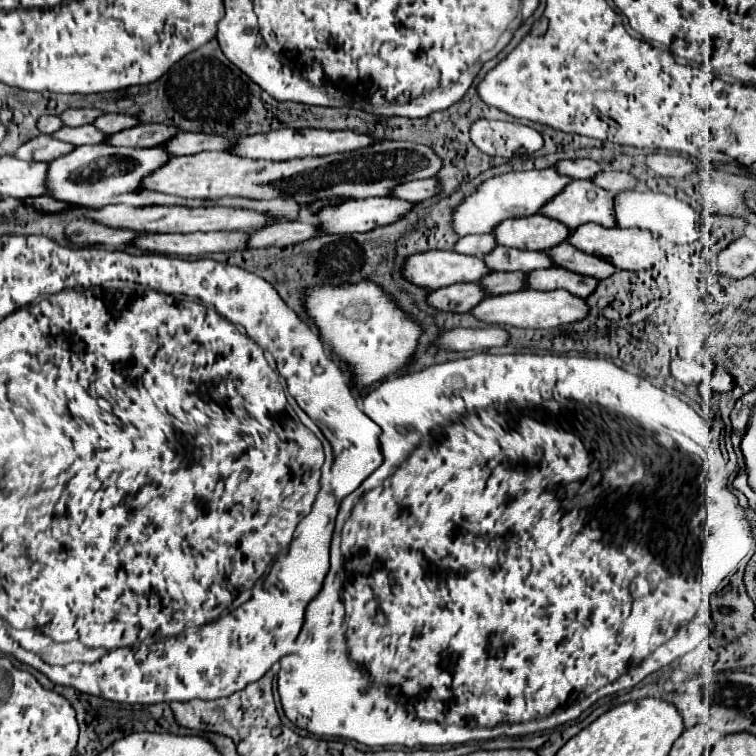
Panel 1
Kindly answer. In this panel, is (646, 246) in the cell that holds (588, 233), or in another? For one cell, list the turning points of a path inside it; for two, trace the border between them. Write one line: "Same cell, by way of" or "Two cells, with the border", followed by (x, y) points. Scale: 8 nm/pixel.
Same cell, by way of (617, 236)

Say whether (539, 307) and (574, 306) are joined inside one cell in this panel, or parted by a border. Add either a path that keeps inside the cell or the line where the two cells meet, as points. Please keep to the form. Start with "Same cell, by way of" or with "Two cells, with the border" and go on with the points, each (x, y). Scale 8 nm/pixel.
Same cell, by way of (557, 303)

